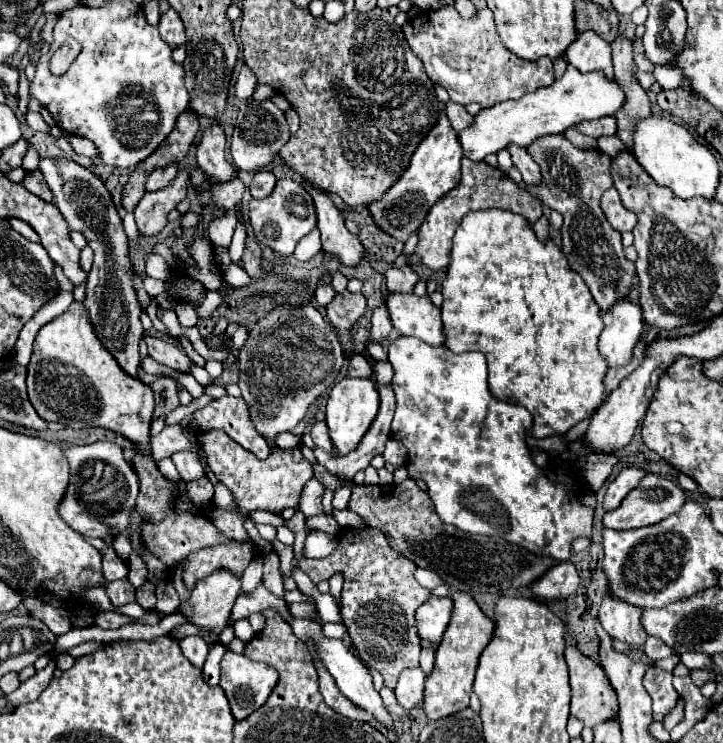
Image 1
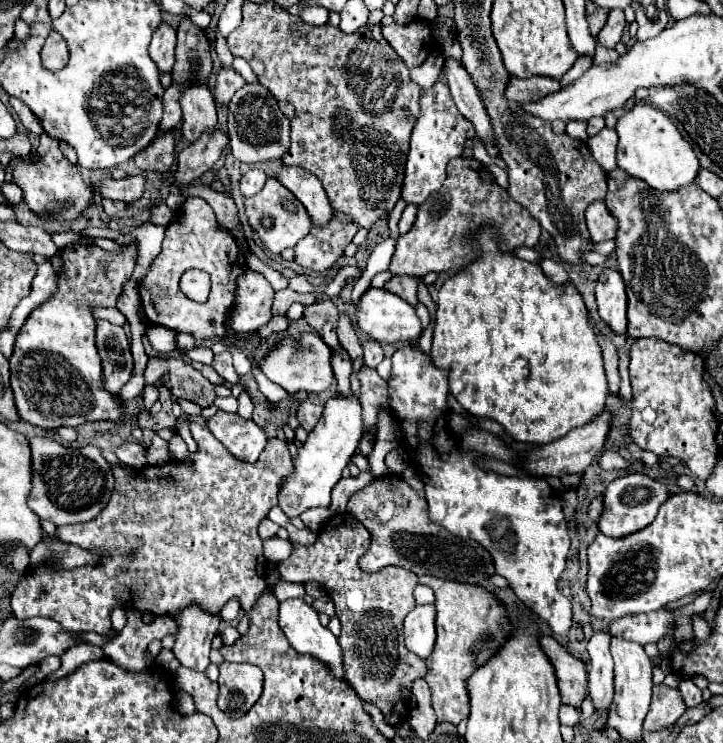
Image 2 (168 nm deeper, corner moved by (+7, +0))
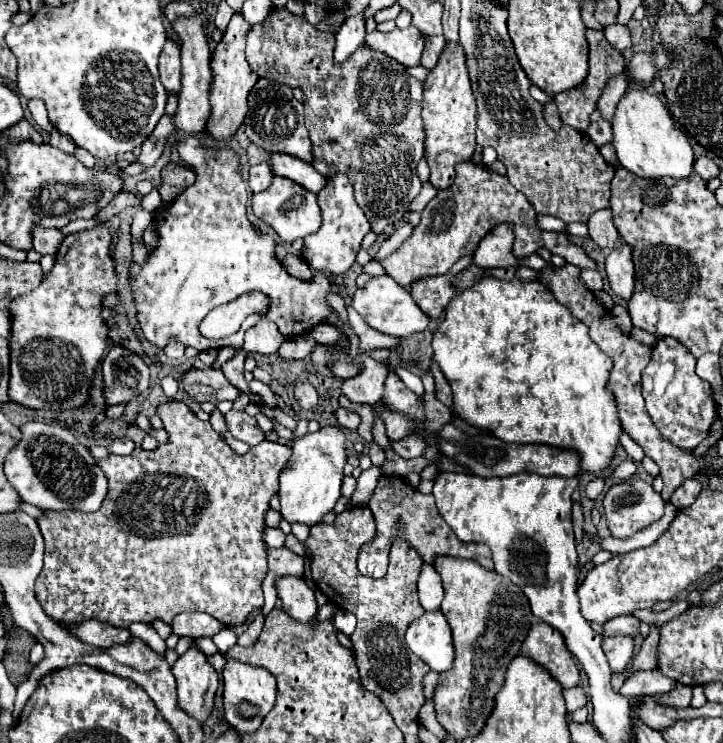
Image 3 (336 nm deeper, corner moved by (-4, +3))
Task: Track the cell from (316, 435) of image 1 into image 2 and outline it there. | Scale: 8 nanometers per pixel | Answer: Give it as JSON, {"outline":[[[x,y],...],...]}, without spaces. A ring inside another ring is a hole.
{"outline":[[[311,399],[301,401],[297,407],[297,419],[305,431],[311,431],[317,425],[317,421],[321,419],[321,413],[323,413],[323,405],[313,403]]]}

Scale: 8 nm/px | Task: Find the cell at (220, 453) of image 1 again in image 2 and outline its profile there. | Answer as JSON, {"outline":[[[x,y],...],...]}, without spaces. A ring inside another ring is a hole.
{"outline":[[[191,423],[191,435],[197,443],[197,452],[192,453],[192,463],[186,461],[170,460],[167,465],[147,465],[135,471],[129,471],[127,467],[121,465],[111,465],[111,471],[115,475],[115,489],[113,495],[107,503],[107,507],[97,515],[97,519],[87,521],[87,523],[79,523],[79,525],[59,525],[55,531],[55,539],[63,541],[63,543],[71,543],[77,545],[85,551],[91,553],[101,553],[101,561],[97,565],[83,565],[83,567],[75,567],[75,569],[55,569],[55,567],[47,567],[47,565],[37,565],[31,569],[31,577],[23,579],[23,583],[19,583],[19,587],[15,589],[13,597],[11,597],[11,607],[15,609],[15,617],[17,619],[29,619],[29,617],[49,617],[49,619],[57,619],[59,623],[63,623],[63,627],[69,627],[69,631],[93,631],[99,635],[111,635],[111,611],[115,609],[115,603],[125,607],[125,609],[137,609],[137,611],[147,611],[153,615],[177,615],[183,607],[189,605],[197,605],[201,607],[205,613],[215,615],[215,611],[219,611],[229,599],[239,599],[239,605],[243,611],[253,609],[253,605],[257,603],[259,595],[267,589],[265,585],[265,571],[267,571],[267,563],[263,567],[263,549],[261,549],[261,537],[257,535],[257,527],[259,523],[267,517],[269,509],[273,505],[277,505],[277,483],[281,483],[281,475],[289,475],[289,467],[291,465],[291,455],[287,449],[287,443],[281,439],[269,439],[263,453],[259,455],[259,459],[255,463],[247,463],[247,461],[239,461],[233,455],[229,455],[229,451],[225,451],[225,447],[221,447],[221,443],[203,427]]]}

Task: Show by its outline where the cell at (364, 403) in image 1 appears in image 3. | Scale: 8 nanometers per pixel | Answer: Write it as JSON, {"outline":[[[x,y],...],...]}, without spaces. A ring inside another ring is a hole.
{"outline":[[[324,426],[314,434],[296,438],[288,428],[280,432],[286,440],[292,440],[292,458],[286,468],[280,472],[280,490],[278,498],[282,504],[282,518],[288,522],[304,522],[308,526],[320,524],[322,516],[330,512],[338,498],[342,496],[342,478],[344,466],[348,462],[348,436],[342,426]]]}

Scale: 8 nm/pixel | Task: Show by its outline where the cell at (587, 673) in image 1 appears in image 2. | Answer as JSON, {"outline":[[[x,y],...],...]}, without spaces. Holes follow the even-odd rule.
{"outline":[[[541,637],[539,645],[547,659],[551,661],[557,677],[557,687],[561,693],[561,703],[581,707],[581,701],[587,695],[587,673],[585,663],[569,655],[553,637]]]}

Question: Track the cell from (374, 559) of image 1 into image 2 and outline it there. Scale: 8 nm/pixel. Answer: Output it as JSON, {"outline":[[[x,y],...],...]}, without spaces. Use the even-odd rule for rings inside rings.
{"outline":[[[339,513],[329,519],[321,533],[317,533],[313,545],[305,547],[293,543],[293,553],[277,567],[285,581],[317,581],[333,599],[341,621],[339,643],[345,661],[345,681],[363,701],[375,703],[385,715],[385,723],[395,727],[409,717],[403,689],[411,689],[411,683],[427,673],[425,661],[407,651],[401,635],[401,623],[415,607],[413,589],[419,583],[419,577],[403,567],[383,567],[373,575],[363,573],[359,569],[359,559],[365,551],[365,527],[361,527],[353,515]]]}

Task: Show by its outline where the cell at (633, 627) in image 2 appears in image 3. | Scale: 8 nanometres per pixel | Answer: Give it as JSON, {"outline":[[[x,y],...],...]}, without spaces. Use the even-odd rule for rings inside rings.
{"outline":[[[632,614],[616,616],[604,624],[606,636],[638,636],[640,634],[640,620]]]}

